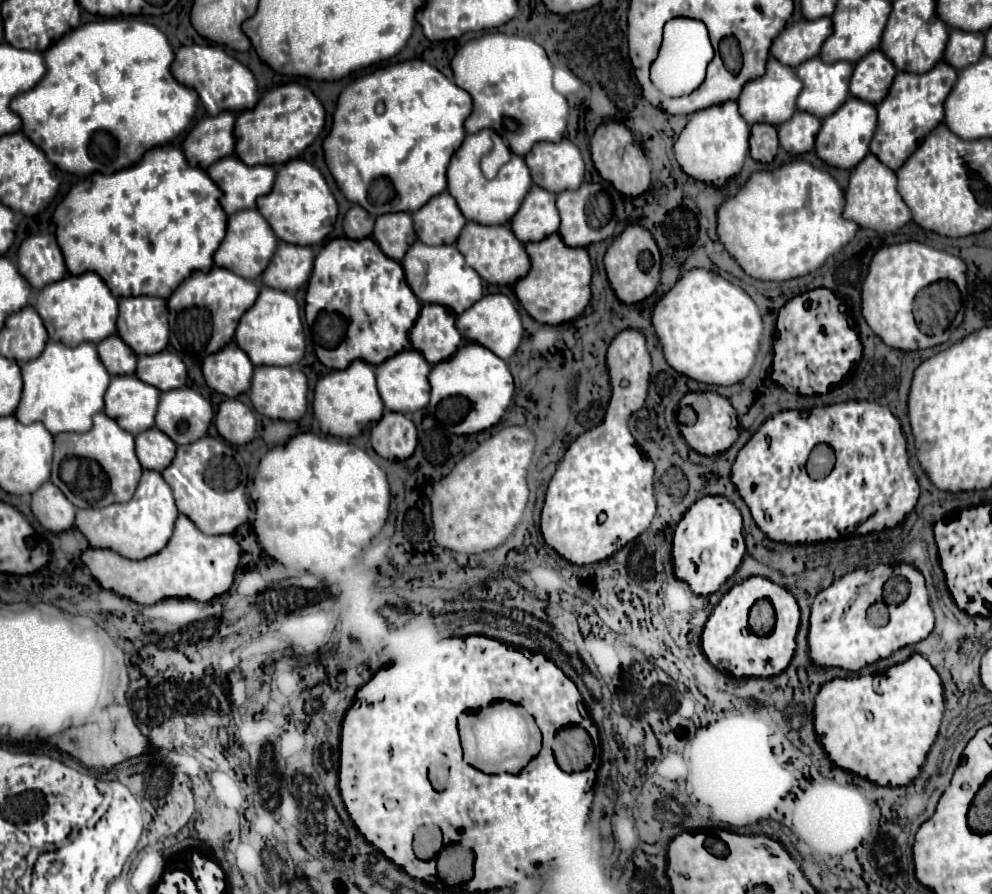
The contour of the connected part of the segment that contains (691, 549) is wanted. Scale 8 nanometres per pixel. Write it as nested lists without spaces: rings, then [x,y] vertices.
[[[704,496],[690,506],[674,530],[674,574],[688,582],[694,594],[716,592],[740,566],[746,552],[742,536],[742,516],[724,496]]]

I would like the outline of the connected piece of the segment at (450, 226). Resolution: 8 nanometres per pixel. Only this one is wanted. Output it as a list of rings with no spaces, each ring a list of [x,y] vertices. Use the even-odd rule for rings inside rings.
[[[444,192],[424,204],[416,214],[412,214],[416,234],[424,244],[454,244],[466,218],[460,214],[456,200]]]

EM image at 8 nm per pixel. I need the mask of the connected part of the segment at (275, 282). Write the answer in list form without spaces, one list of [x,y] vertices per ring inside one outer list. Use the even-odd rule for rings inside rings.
[[[280,242],[268,270],[262,274],[264,286],[272,286],[284,292],[296,292],[308,284],[314,266],[314,252],[308,246],[292,246]]]

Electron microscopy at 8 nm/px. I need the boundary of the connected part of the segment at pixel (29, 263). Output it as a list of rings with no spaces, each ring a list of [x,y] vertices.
[[[30,236],[18,248],[18,270],[30,286],[40,290],[66,276],[64,258],[54,236]]]

